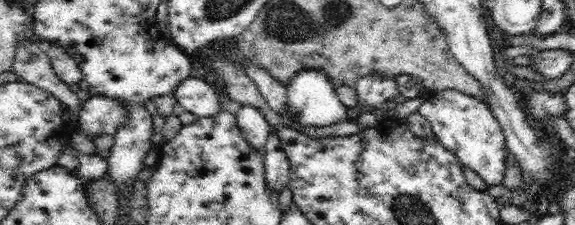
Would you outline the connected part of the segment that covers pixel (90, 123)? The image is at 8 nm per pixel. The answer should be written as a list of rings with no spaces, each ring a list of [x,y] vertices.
[[[92,95],[79,111],[77,130],[87,137],[112,135],[128,116],[128,108],[110,97]]]

